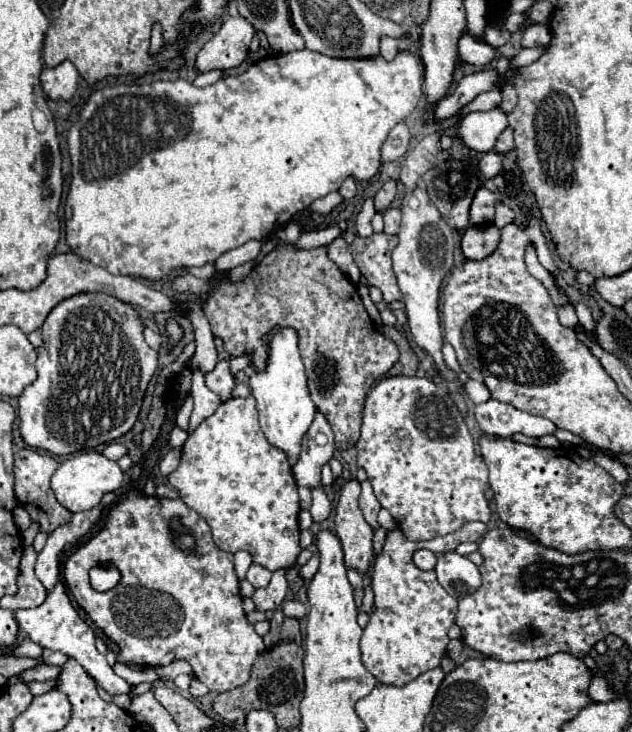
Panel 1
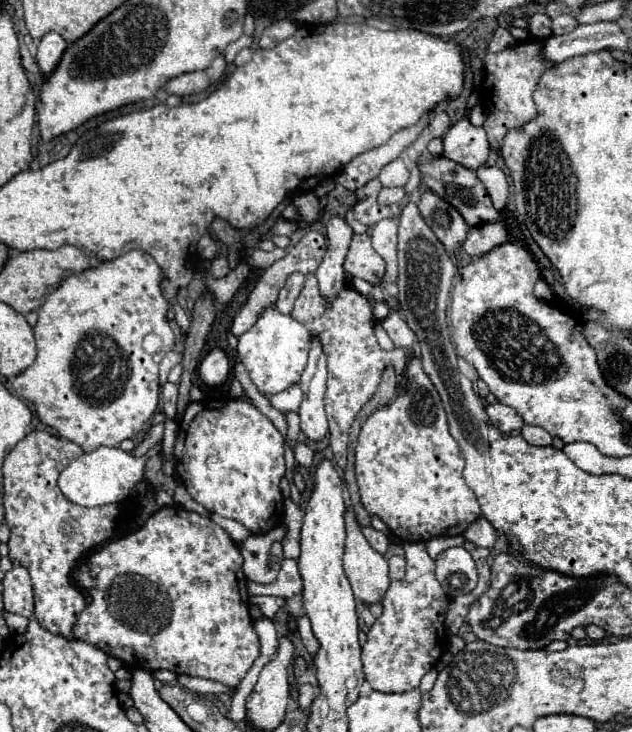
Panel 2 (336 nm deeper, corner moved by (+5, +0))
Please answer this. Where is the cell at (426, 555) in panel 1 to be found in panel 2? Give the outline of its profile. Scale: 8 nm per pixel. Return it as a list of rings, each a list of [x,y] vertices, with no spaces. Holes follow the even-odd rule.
[[[391,557],[389,559],[389,577],[403,579],[405,577],[405,557]]]

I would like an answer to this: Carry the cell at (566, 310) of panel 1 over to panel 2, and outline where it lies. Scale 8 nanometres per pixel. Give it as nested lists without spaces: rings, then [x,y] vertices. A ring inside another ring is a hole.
[[[481,165],[475,173],[481,179],[481,183],[485,185],[487,193],[493,201],[493,207],[501,211],[507,203],[507,197],[509,197],[509,183],[507,183],[507,175],[503,173],[503,169]]]

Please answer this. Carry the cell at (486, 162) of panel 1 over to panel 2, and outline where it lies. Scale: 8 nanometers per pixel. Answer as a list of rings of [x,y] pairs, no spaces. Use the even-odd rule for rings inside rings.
[[[467,115],[453,123],[449,131],[443,135],[443,157],[467,169],[477,169],[485,165],[487,155],[489,155],[487,135],[483,127],[475,127]]]

